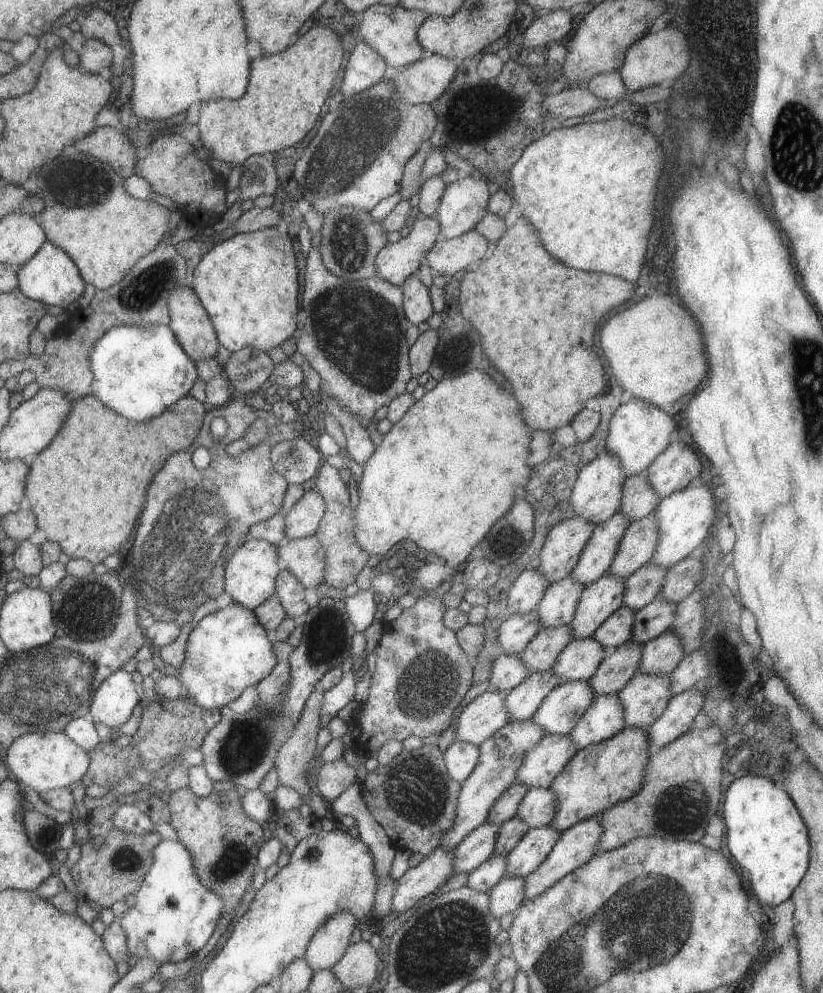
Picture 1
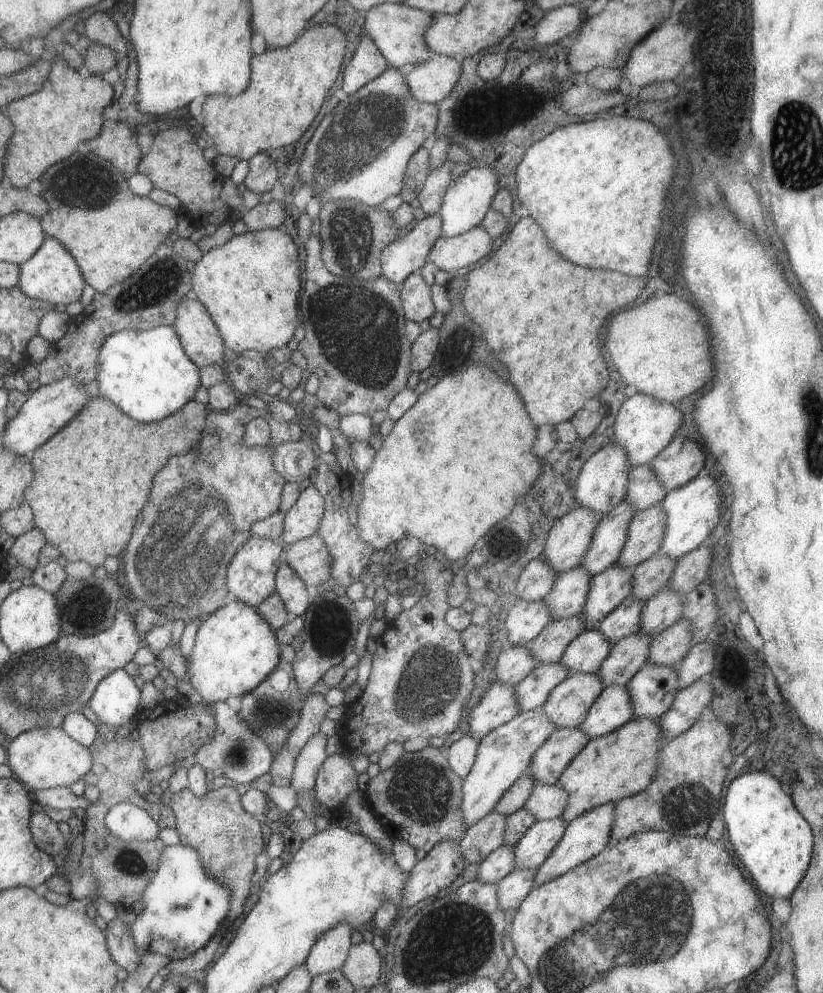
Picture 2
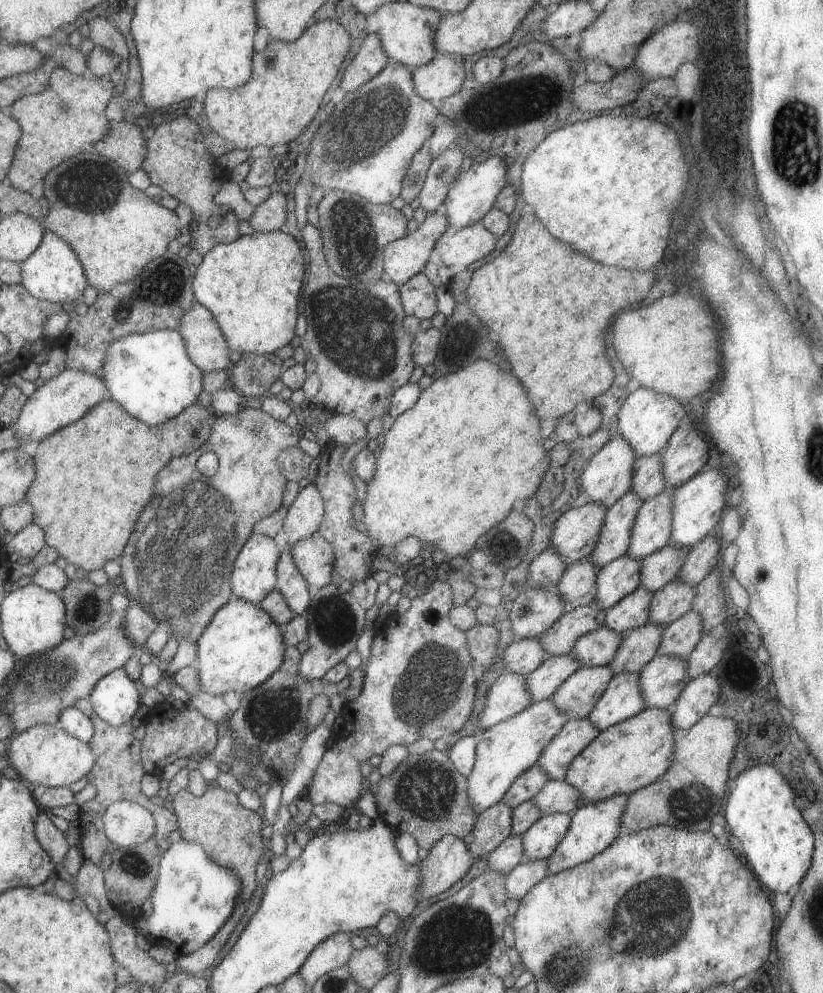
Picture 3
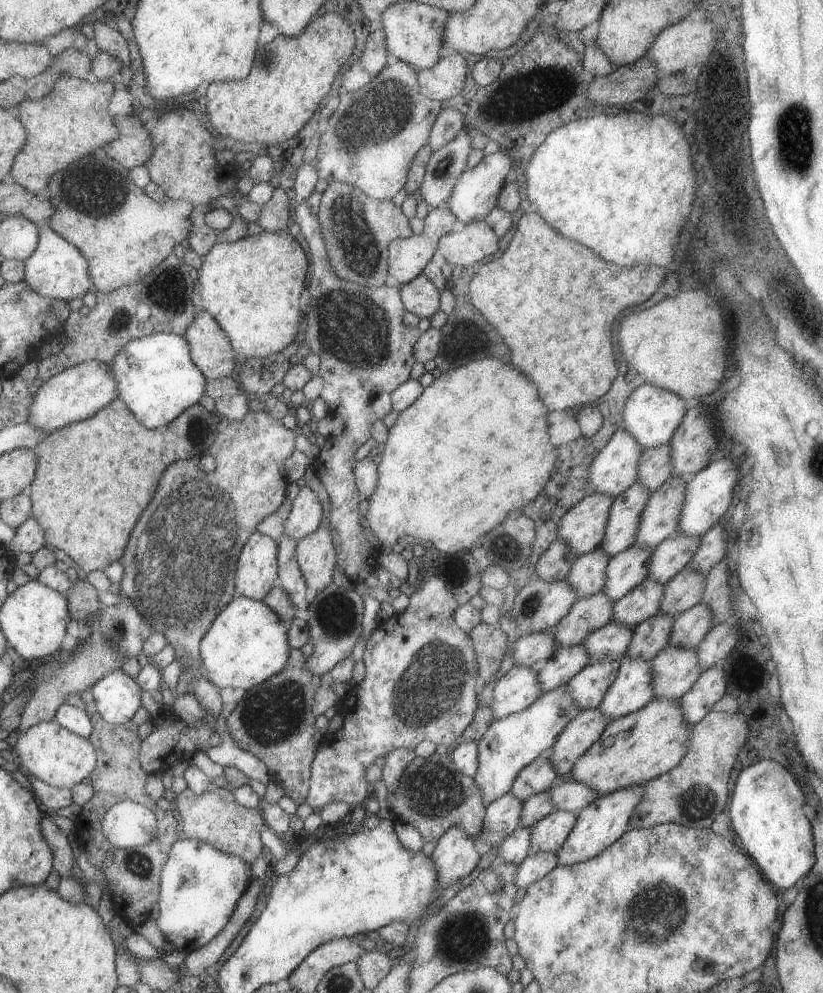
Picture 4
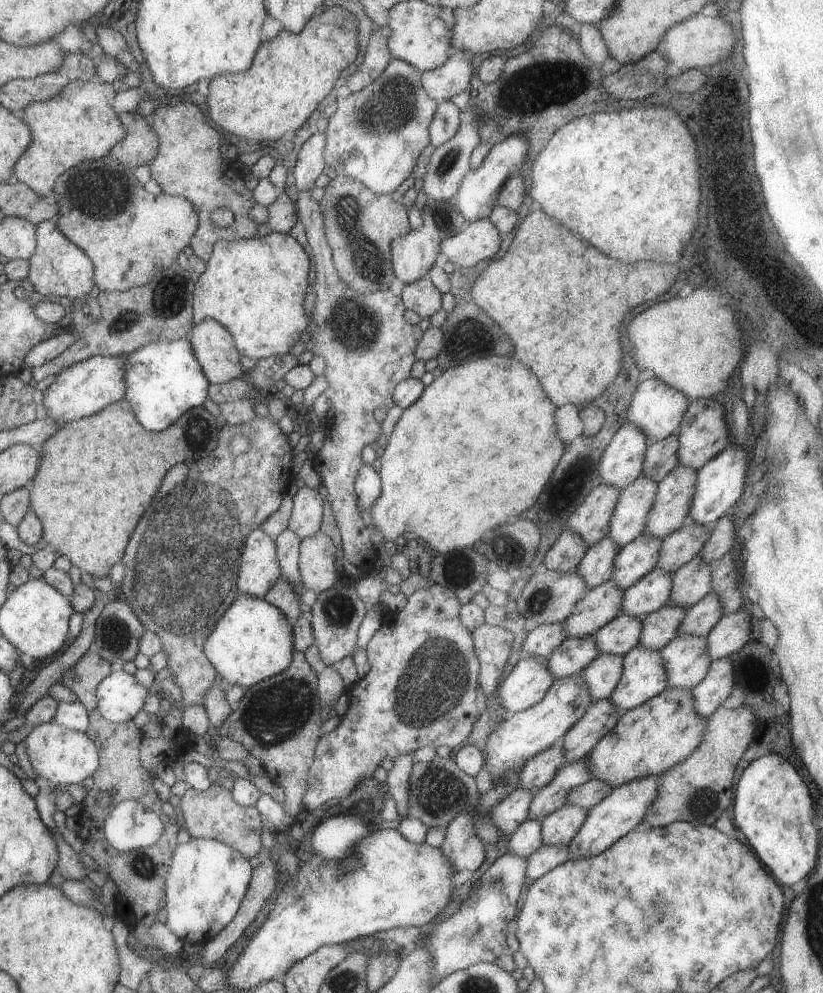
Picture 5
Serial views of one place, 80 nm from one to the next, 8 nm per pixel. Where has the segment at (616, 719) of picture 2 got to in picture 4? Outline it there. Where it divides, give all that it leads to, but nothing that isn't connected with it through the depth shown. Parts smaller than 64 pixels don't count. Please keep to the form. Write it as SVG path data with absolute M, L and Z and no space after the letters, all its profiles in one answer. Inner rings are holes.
M623 657L619 663L615 680L597 706L610 721L639 710L654 697L649 659Z

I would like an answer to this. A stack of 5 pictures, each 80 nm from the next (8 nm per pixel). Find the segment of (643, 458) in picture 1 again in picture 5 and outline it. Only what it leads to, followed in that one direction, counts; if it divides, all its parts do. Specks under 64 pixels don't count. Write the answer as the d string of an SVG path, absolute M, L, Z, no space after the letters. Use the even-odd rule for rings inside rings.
M647 375L637 383L633 391L630 405L626 411L627 420L637 425L648 441L661 440L671 433L678 432L688 402L688 398L677 389L659 381L657 377Z

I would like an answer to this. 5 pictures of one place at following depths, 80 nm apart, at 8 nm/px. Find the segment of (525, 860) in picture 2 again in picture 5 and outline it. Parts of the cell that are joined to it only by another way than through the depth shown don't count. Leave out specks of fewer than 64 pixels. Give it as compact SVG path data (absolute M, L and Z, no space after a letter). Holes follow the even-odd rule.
M563 805L541 818L542 844L567 845L577 834L588 809L575 805Z

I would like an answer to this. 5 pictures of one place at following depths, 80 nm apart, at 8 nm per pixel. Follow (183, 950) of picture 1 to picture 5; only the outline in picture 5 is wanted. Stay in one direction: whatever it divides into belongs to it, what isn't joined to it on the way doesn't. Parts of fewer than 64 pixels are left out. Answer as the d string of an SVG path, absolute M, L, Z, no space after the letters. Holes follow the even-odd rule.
M190 837L186 843L176 843L164 882L165 926L183 943L205 944L209 942L228 922L233 920L245 896L251 875L252 868L247 858L243 857L237 849L218 840Z

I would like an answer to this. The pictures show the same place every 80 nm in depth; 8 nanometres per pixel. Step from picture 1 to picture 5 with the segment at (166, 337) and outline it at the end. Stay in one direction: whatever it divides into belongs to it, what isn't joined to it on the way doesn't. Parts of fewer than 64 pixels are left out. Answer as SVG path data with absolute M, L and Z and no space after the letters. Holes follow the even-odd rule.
M187 336L174 341L150 342L125 356L124 399L143 428L165 430L186 410L203 406L209 382L194 357Z

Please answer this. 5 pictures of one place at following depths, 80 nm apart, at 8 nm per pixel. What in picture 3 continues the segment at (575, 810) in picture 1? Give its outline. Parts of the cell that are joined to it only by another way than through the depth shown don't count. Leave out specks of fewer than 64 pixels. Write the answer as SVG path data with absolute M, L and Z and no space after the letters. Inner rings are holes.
M643 707L637 714L599 731L583 750L569 763L565 782L581 793L582 806L585 803L607 800L618 794L630 795L634 790L655 782L669 767L673 760L673 745L677 732L670 721L670 709Z

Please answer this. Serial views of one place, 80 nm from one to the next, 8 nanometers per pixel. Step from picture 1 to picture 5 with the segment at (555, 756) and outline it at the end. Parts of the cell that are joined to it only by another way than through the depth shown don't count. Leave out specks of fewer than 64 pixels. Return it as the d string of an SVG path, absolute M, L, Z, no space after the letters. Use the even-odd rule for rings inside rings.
M608 698L591 702L585 709L585 714L566 730L559 740L564 750L566 764L585 757L617 724L625 711L619 710Z

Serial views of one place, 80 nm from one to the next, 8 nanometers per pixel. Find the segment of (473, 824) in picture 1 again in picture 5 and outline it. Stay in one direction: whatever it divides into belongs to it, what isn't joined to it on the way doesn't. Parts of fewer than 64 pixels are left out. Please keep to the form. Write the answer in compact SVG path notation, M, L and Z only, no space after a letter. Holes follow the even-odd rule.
M575 673L568 677L561 677L555 679L545 696L533 706L523 709L522 711L515 711L507 716L499 718L499 724L487 736L486 751L484 760L490 770L491 781L496 781L503 776L504 772L511 770L521 770L524 762L531 758L534 754L541 752L543 749L559 742L562 736L569 730L575 722L585 714L585 709L591 704L588 686L582 681L582 674Z

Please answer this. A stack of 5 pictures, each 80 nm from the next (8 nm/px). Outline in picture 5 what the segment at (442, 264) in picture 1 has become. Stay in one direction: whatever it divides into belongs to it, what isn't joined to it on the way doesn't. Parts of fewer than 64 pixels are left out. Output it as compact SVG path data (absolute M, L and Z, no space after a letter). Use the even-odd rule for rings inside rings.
M488 217L470 222L456 235L441 242L441 252L456 268L493 259L502 236Z

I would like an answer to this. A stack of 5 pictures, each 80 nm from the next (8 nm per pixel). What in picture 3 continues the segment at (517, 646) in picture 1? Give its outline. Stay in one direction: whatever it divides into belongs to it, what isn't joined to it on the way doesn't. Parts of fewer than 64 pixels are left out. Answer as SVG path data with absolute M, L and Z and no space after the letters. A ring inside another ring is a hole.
M527 586L523 592L520 592L512 600L510 613L508 614L508 622L517 638L539 638L539 636L545 633L563 612L564 600L557 590L551 592L551 590Z

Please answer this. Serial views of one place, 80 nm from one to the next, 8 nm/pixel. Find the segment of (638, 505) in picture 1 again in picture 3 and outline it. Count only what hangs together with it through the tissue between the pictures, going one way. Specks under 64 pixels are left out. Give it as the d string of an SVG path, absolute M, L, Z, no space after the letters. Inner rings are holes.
M659 452L635 458L633 470L630 488L642 502L662 492L666 484Z

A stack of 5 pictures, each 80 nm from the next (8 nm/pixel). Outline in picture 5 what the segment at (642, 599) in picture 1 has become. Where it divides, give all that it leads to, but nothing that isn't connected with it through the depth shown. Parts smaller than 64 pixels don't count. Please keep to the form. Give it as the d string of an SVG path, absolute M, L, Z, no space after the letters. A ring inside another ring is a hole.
M687 521L663 537L657 567L673 574L677 568L699 554L712 528L711 524L702 525Z

